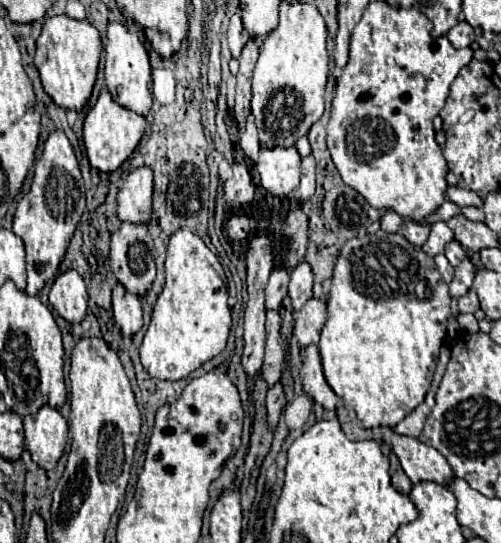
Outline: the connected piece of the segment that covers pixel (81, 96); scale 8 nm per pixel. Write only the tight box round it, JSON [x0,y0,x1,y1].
[33,16,101,112]

